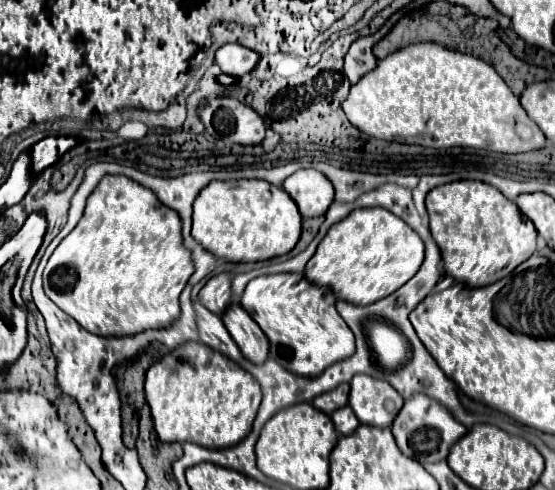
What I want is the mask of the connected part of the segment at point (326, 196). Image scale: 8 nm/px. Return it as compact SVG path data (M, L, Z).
M315 169L295 171L285 179L283 189L297 203L303 217L325 215L325 211L333 203L333 185Z

